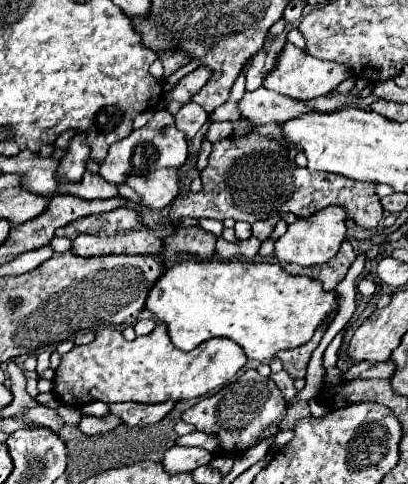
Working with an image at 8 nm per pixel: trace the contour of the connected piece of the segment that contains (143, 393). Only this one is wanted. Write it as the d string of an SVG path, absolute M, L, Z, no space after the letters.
M161 323L155 327L151 335L137 337L135 341L125 341L121 331L115 327L107 327L95 333L95 339L87 345L73 347L69 353L61 357L61 365L55 371L53 379L53 391L65 405L81 407L91 401L103 401L103 403L119 403L119 401L135 401L135 403L163 403L163 401L183 401L193 399L211 393L219 385L227 383L237 375L237 371L247 363L247 357L235 341L227 339L211 339L193 349L191 353L183 353L171 345L171 339L167 335L167 327Z

